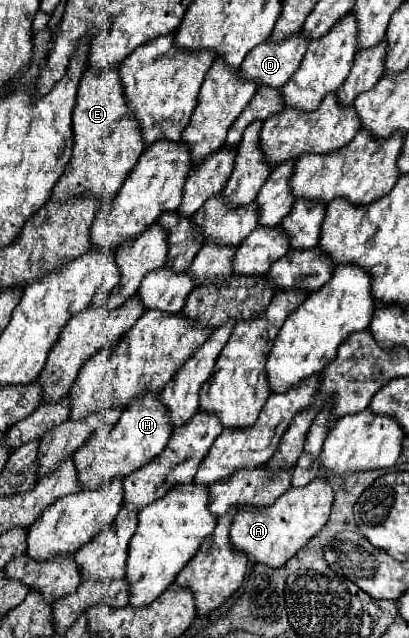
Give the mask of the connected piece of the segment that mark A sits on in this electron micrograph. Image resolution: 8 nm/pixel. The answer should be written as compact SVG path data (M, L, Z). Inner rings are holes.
M319 477L307 487L301 489L291 487L271 507L263 511L239 511L233 519L229 535L233 549L247 555L251 563L267 565L271 569L285 567L287 561L293 559L309 543L309 539L313 539L327 523L331 503L333 503L333 489L323 477Z

